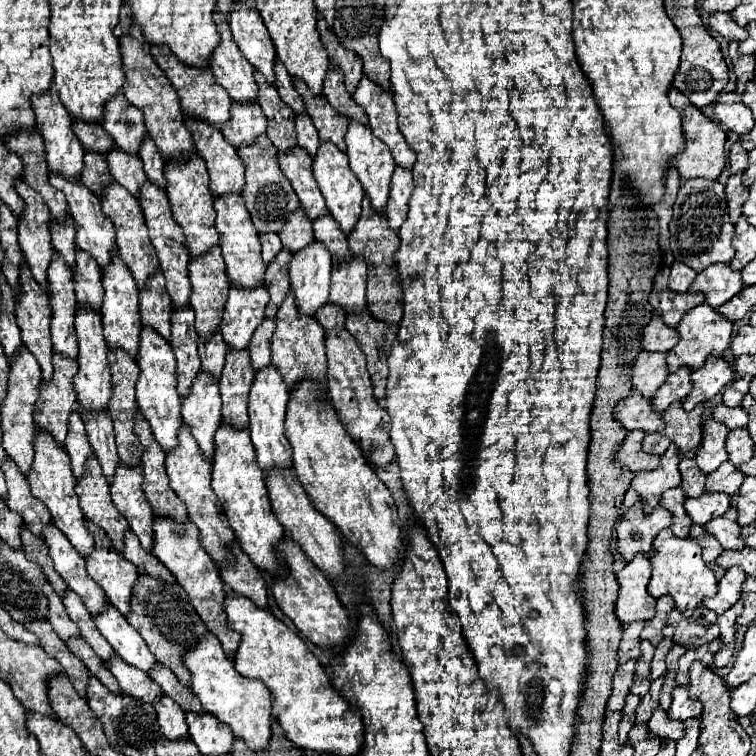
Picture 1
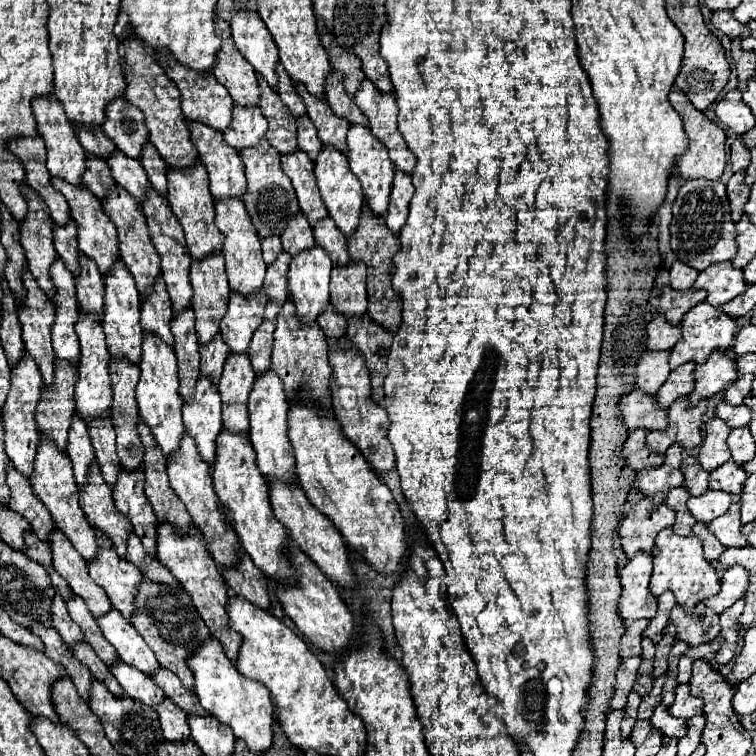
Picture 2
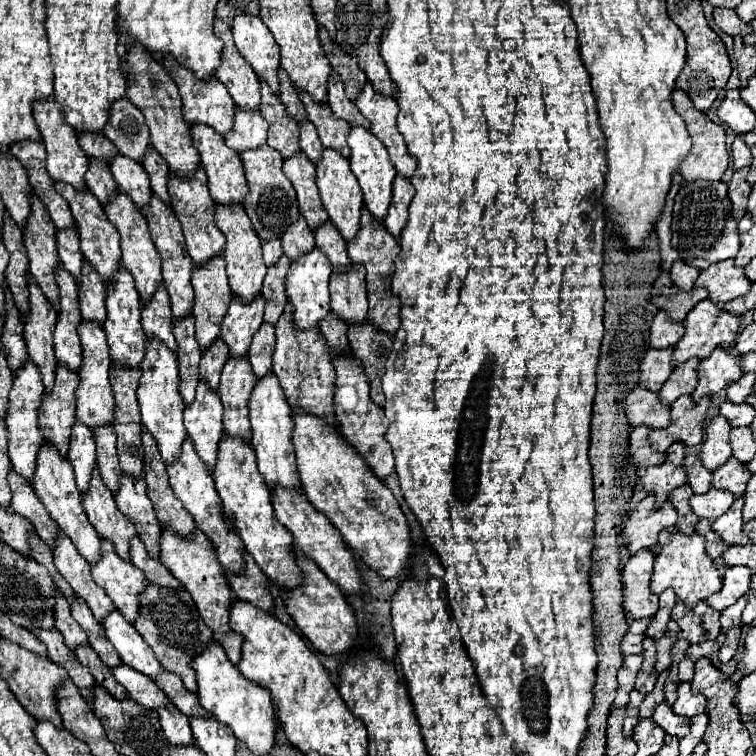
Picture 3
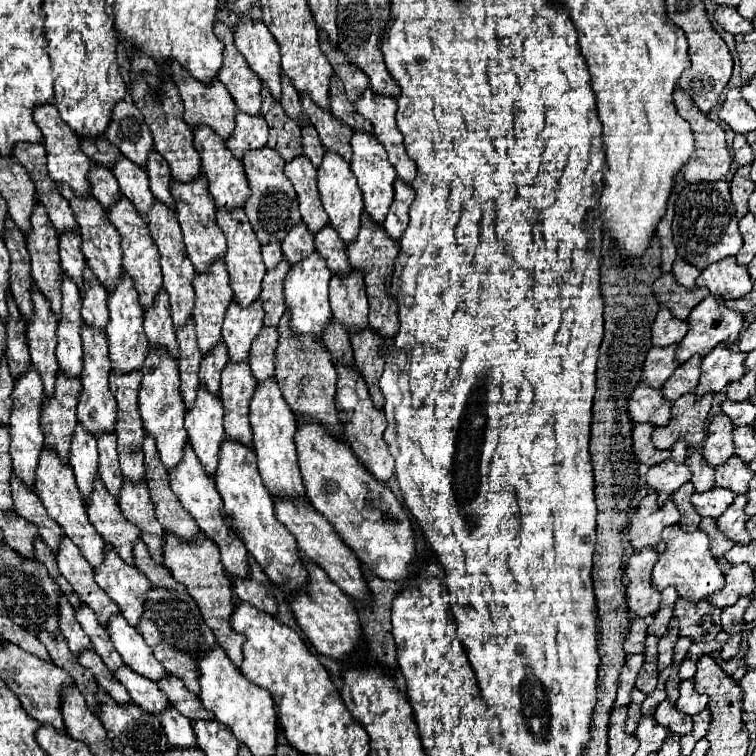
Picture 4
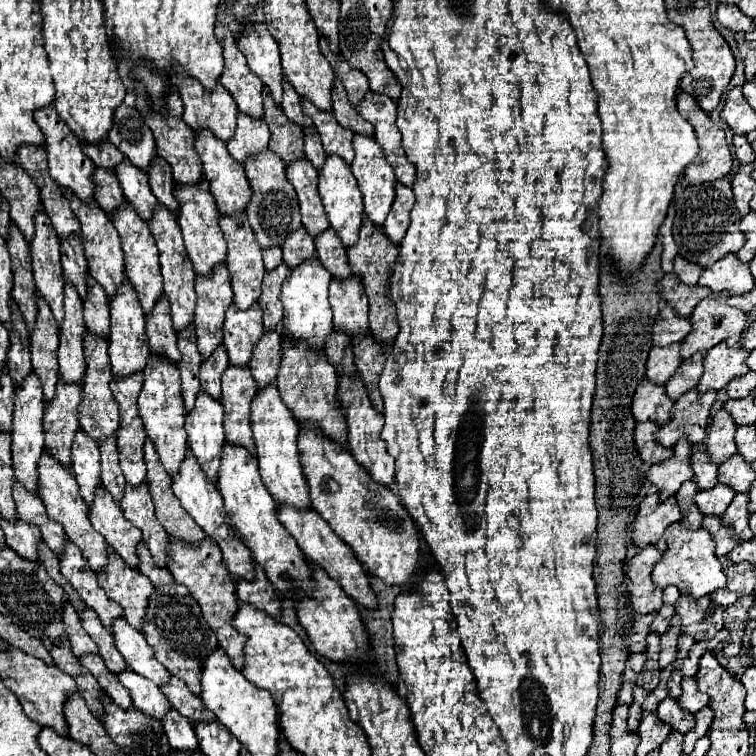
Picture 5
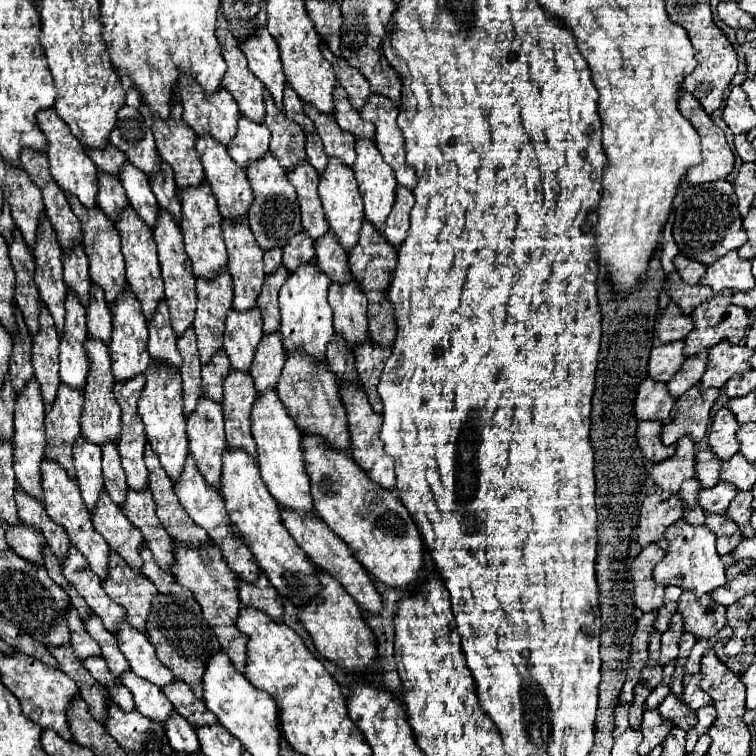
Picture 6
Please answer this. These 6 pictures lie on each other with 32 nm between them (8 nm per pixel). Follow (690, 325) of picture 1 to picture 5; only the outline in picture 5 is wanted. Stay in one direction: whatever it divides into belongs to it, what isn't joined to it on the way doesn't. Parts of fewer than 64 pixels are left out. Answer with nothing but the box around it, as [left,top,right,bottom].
[682,294,748,358]

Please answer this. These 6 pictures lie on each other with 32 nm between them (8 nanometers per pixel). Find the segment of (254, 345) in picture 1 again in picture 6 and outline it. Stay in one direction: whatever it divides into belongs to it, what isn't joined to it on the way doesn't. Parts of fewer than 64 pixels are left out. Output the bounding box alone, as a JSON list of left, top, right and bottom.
[250,332,286,394]

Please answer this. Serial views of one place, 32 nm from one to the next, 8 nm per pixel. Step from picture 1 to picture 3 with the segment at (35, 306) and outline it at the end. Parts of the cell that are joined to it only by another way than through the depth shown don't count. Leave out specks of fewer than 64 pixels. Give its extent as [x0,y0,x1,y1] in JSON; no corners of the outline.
[24,278,56,392]

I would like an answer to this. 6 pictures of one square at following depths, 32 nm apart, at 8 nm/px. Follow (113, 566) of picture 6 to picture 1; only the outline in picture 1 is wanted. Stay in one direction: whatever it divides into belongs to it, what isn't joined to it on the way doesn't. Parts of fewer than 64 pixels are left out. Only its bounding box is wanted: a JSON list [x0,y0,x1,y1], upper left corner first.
[86,522,140,616]

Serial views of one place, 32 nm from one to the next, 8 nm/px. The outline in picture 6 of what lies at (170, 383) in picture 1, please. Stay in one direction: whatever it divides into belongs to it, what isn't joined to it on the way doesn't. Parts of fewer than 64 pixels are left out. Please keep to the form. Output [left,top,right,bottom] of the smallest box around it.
[138,364,188,482]

